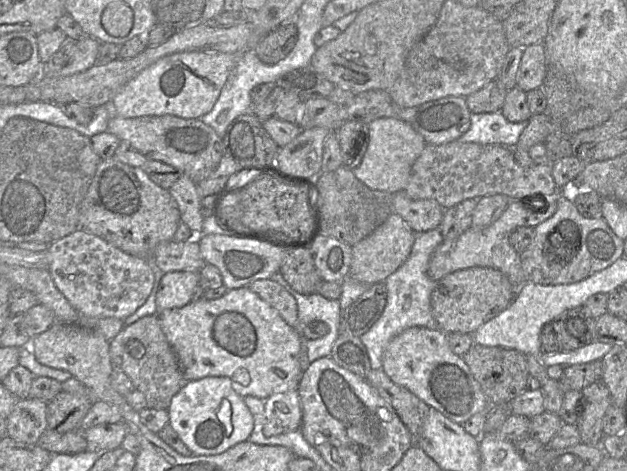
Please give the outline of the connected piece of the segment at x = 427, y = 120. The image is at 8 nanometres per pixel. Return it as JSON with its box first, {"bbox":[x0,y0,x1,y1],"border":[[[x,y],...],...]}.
{"bbox":[392,96,471,144],"border":[[[447,96],[415,107],[395,106],[392,116],[408,122],[427,144],[458,140],[471,126],[471,111],[464,97]]]}

